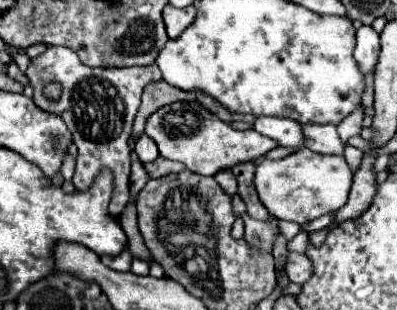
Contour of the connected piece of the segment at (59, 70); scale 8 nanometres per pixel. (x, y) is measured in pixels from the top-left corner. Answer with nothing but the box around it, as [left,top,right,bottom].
[26,47,160,217]

